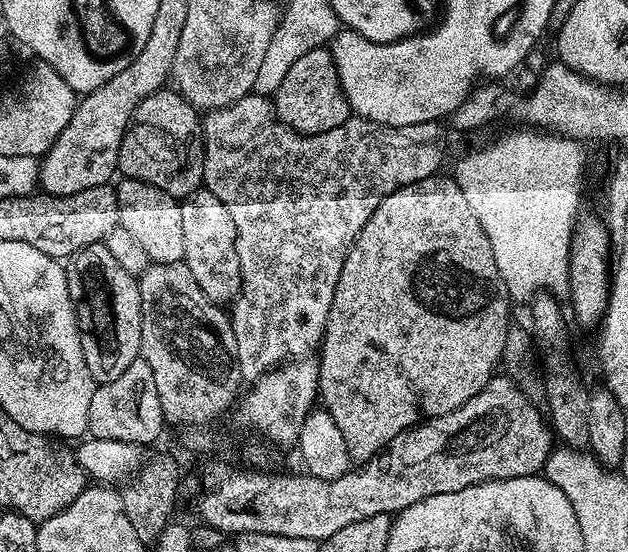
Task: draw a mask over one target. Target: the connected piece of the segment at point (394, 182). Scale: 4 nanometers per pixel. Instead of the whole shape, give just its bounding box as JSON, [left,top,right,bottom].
[199,93,445,381]

